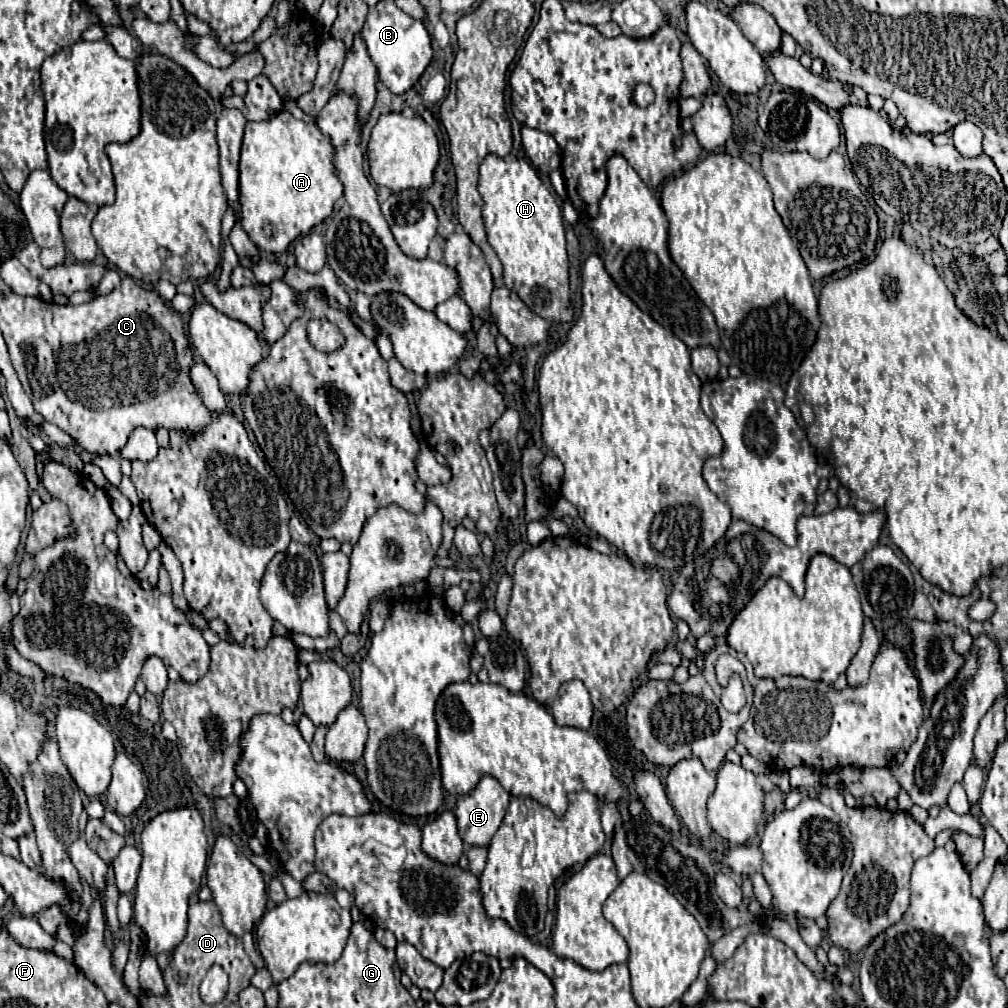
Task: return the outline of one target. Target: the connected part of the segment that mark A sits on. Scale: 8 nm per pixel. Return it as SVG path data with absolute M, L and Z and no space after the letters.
M280 110L270 120L248 122L242 152L240 152L240 224L248 238L264 252L284 252L292 240L308 234L316 224L328 218L334 210L334 202L342 196L344 186L338 180L334 168L334 146L316 124L296 120L290 112Z

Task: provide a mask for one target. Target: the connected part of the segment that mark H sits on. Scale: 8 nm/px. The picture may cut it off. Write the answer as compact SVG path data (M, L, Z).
M490 154L480 164L478 192L484 198L482 220L488 242L504 266L504 278L496 280L496 284L514 290L544 320L570 322L572 310L562 210L548 186L538 178L534 166L513 154L503 158Z

